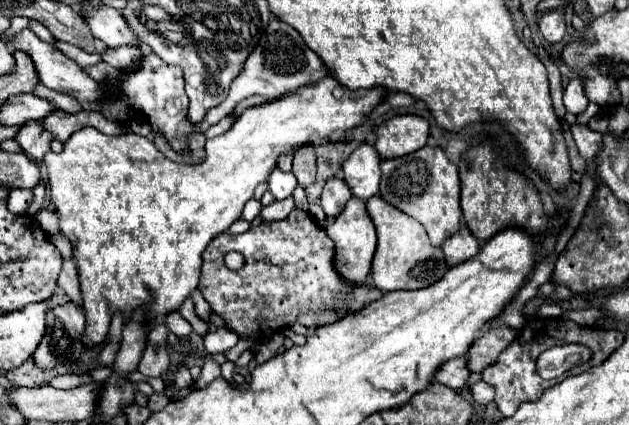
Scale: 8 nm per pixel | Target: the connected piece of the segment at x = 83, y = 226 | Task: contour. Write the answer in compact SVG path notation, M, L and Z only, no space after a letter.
M326 75L314 87L302 87L296 93L272 103L246 109L232 129L224 135L206 141L206 159L200 165L174 163L166 159L156 145L142 135L128 133L120 137L104 135L94 127L76 131L64 145L62 153L46 153L44 165L48 169L50 201L60 217L60 231L74 243L74 259L78 263L80 289L86 313L84 345L96 347L106 339L110 319L114 313L130 315L130 311L144 309L144 321L150 325L158 317L166 317L184 303L184 299L198 287L202 251L220 233L240 219L244 203L252 199L258 183L268 181L278 155L292 153L300 145L310 143L314 133L322 137L334 131L348 131L366 121L370 111L382 101L382 89L350 91L332 75Z

